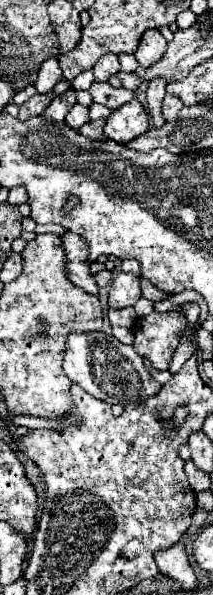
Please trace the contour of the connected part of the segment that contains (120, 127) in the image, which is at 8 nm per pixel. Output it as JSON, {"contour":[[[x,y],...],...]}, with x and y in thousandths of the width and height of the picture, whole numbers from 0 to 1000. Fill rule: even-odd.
{"contour":[[[629,165],[620,171],[582,175],[563,185],[526,188],[498,212],[488,212],[488,225],[507,235],[592,242],[620,239],[629,232],[667,229],[704,208],[695,208],[704,195],[685,192],[676,178]]]}

